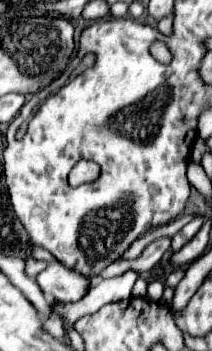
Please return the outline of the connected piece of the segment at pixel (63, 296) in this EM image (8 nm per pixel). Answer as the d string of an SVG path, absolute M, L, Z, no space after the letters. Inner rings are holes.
M53 260L37 276L37 284L45 296L61 302L77 302L89 290L89 280L81 278L77 272L67 270L61 262Z

